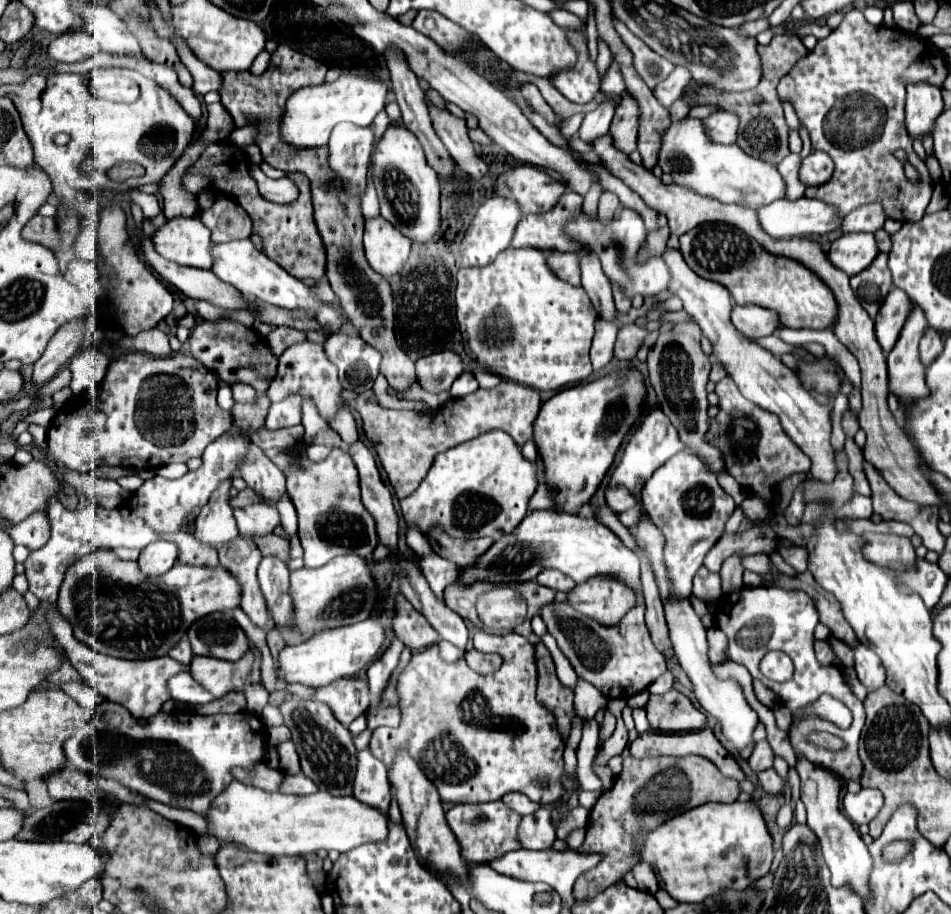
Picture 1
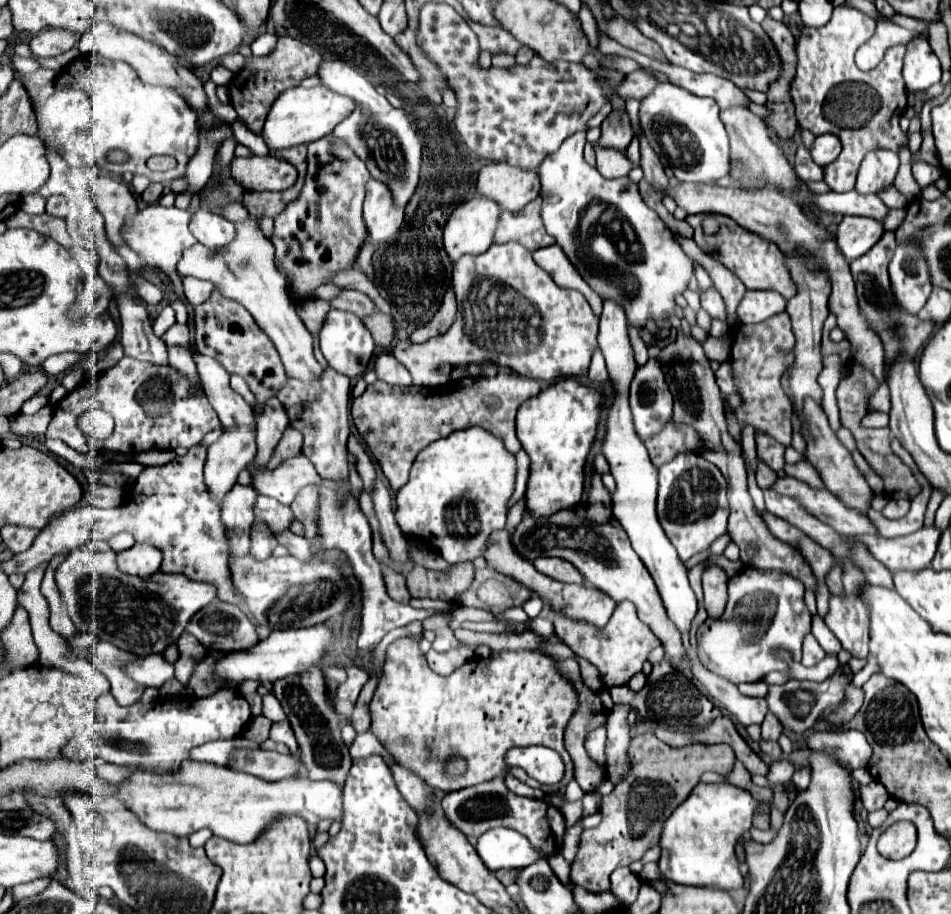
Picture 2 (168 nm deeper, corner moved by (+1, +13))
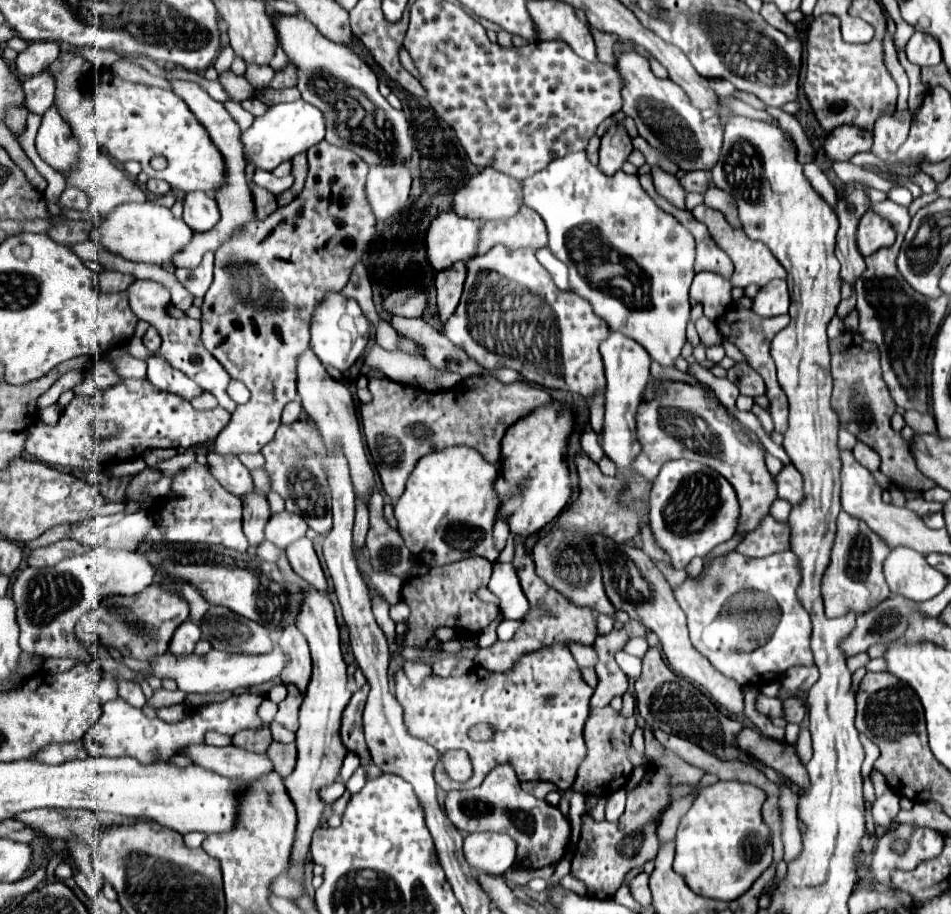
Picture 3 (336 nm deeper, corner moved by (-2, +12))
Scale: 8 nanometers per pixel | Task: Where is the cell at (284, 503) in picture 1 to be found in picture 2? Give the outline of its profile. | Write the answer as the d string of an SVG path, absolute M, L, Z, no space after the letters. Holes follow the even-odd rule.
M298 454L284 460L274 470L258 472L254 478L254 486L264 496L276 498L282 504L292 504L302 486L320 484L320 480L322 478L318 476L314 464L304 454Z

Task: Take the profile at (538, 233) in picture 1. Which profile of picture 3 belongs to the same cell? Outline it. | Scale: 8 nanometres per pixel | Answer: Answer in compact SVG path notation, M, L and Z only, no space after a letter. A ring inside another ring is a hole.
M523 205L513 217L505 221L487 221L479 229L477 253L485 253L497 243L505 245L507 249L519 249L519 247L541 249L547 245L545 223L537 215L537 211Z

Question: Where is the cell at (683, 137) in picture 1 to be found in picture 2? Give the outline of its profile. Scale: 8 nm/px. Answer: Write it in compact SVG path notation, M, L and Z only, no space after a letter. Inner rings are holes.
M660 82L658 90L640 104L640 124L662 166L670 168L680 182L714 184L730 176L730 136L718 118L716 100L698 98L670 82Z

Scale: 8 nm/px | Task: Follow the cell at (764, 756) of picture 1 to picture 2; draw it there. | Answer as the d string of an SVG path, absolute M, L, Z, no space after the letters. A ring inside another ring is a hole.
M766 714L764 722L762 722L762 740L778 740L782 730L782 724L778 722L778 718L774 718L774 714Z

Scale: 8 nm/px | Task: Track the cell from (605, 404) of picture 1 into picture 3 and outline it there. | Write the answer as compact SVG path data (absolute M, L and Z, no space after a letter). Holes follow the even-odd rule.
M549 403L549 405L539 407L537 411L529 413L525 419L513 423L505 431L505 437L501 439L501 467L499 467L499 475L493 483L493 489L499 497L497 517L501 517L509 525L513 535L529 537L529 535L541 531L569 503L569 499L573 495L569 475L567 475L569 473L567 471L567 439L571 435L571 427L573 427L573 407L563 405L563 403Z

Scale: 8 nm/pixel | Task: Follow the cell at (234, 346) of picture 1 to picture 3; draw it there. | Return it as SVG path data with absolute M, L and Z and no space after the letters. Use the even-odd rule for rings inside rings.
M317 143L307 151L309 175L303 191L293 203L279 207L265 219L249 221L233 239L215 251L215 279L203 301L203 345L225 367L225 371L247 385L251 399L239 405L225 431L217 437L217 453L259 453L281 425L283 407L297 399L297 357L309 347L309 315L329 291L341 291L353 265L375 239L373 211L365 193L367 163L353 151L331 143Z

